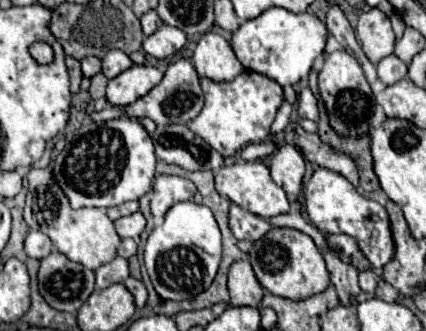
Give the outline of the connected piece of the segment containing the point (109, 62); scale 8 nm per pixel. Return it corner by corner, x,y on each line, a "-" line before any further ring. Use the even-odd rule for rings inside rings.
112,50
108,52
108,56
102,58
102,74
106,78
116,78
120,72
128,70
130,66
132,66
132,60
120,50

